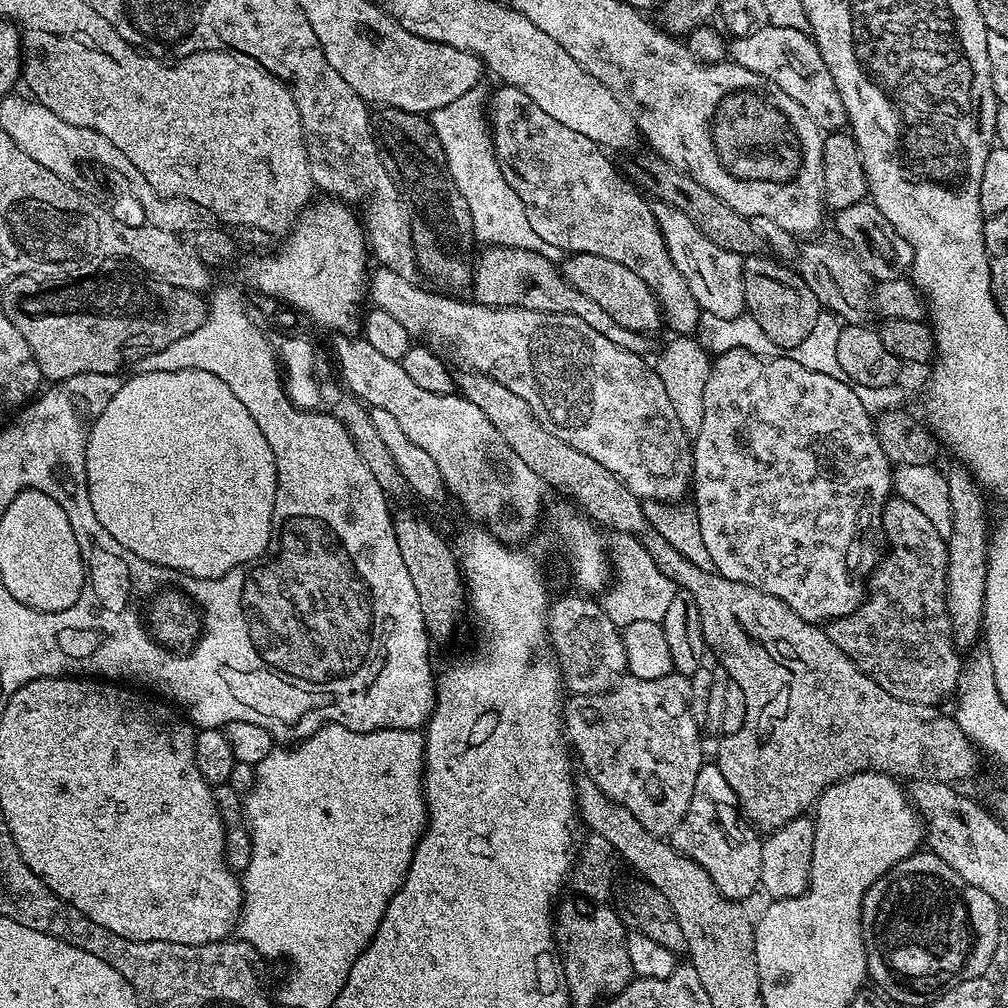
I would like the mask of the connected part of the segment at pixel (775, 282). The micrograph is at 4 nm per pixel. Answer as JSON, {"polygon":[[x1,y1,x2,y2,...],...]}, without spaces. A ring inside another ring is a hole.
{"polygon":[[764,254,743,257,744,307,770,343,777,344,780,347,777,349,791,350,814,330,814,322,818,322,822,309,818,298,814,298,814,290,806,286,799,272,791,267,783,268,779,259,772,259,767,260]]}

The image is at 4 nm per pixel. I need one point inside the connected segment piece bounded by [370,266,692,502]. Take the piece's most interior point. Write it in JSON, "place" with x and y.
{"place":[602,399]}

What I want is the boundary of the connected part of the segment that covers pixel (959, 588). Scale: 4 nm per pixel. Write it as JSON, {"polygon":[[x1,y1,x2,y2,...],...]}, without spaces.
{"polygon":[[957,469,947,473,951,508,951,534,946,538,947,610,951,618,952,639,957,649,965,650,976,640,979,641,983,629,990,526,986,524,986,498,980,485,968,469]]}

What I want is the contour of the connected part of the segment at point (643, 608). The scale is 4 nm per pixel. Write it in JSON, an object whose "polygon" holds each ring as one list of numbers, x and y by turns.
{"polygon":[[613,533,608,540,608,550,612,557,614,579,611,588,603,593,600,602,607,617,619,628,633,622,662,622,678,591,676,584,668,575,658,570,657,563,637,536]]}

